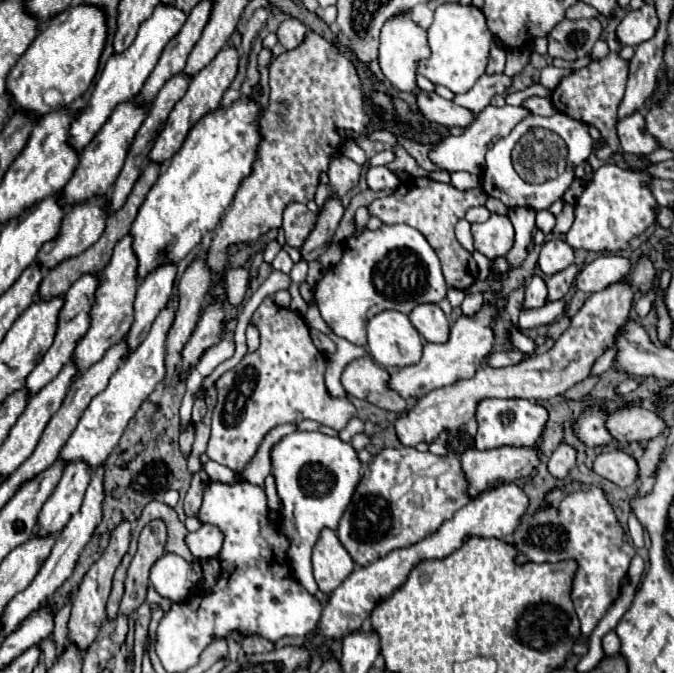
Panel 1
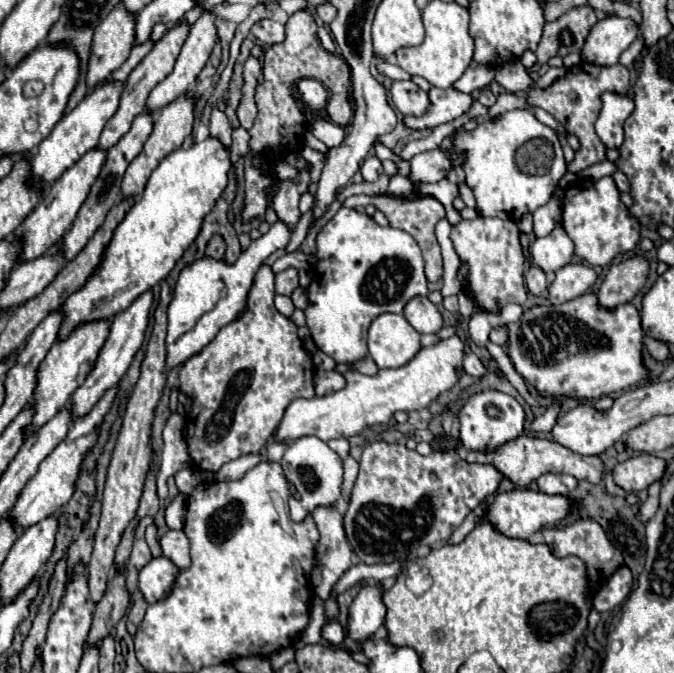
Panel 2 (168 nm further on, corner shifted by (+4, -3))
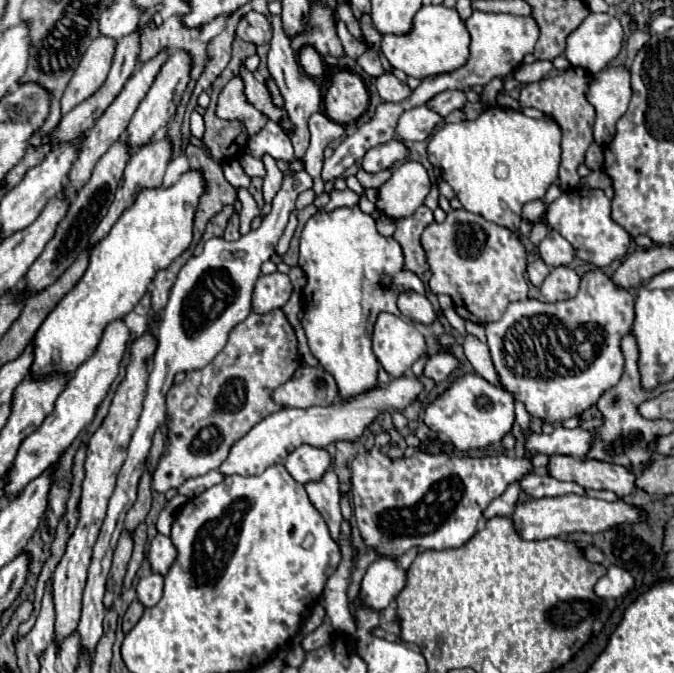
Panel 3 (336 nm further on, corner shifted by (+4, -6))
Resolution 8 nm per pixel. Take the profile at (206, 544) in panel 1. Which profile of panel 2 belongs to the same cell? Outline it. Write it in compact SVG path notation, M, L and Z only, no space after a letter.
M168 530L160 538L160 548L162 554L172 560L178 568L188 568L190 566L190 554L188 554L188 538L184 536L182 530Z

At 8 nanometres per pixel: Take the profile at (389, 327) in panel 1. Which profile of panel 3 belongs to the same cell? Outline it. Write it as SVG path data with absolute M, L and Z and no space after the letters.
M380 313L372 333L372 351L388 375L400 377L426 351L426 341L414 323Z

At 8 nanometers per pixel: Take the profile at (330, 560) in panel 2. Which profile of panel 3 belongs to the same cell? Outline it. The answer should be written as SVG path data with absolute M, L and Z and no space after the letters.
M328 471L328 475L324 475L320 483L308 483L306 493L312 505L320 511L322 519L326 521L332 539L338 543L342 513L340 513L340 485L336 473Z

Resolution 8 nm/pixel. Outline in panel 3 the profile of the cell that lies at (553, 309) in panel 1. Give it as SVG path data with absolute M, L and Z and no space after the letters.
M554 267L548 275L548 279L544 279L540 291L548 303L556 303L556 301L574 299L578 293L578 287L580 287L580 277L574 269Z

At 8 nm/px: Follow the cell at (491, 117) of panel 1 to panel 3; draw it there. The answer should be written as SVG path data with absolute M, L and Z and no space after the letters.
M404 161L380 187L376 207L394 219L412 215L430 193L430 175L418 161Z

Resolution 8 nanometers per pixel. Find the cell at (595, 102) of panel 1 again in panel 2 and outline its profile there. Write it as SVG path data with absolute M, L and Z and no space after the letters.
M582 62L574 68L570 68L562 78L552 82L548 88L530 88L526 94L528 104L544 108L548 114L552 114L566 130L568 134L576 136L580 140L580 150L576 150L576 156L572 162L568 162L568 172L578 174L584 168L606 160L606 146L600 142L600 138L594 132L594 122L600 112L600 94L604 90L620 90L620 94L626 94L630 88L630 72L622 64L614 66L596 66L590 62Z

